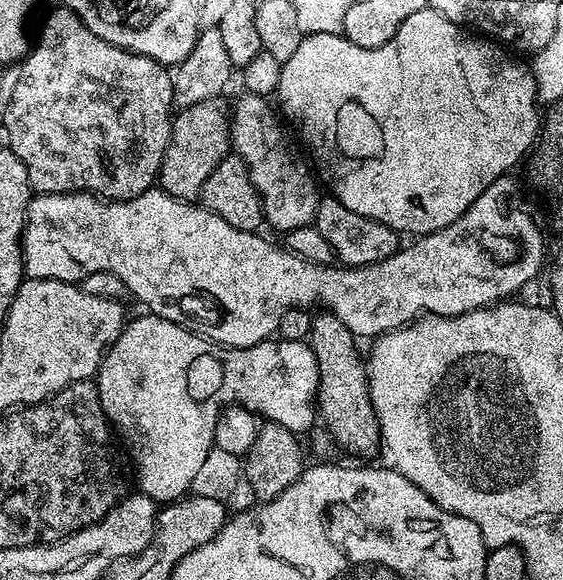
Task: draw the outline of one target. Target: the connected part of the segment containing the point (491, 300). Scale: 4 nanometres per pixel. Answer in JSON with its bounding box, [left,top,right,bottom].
[21,176,545,346]

